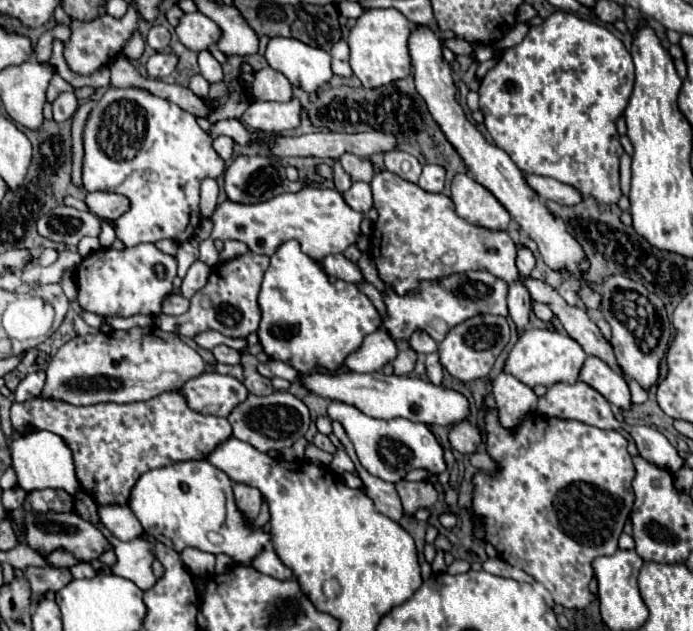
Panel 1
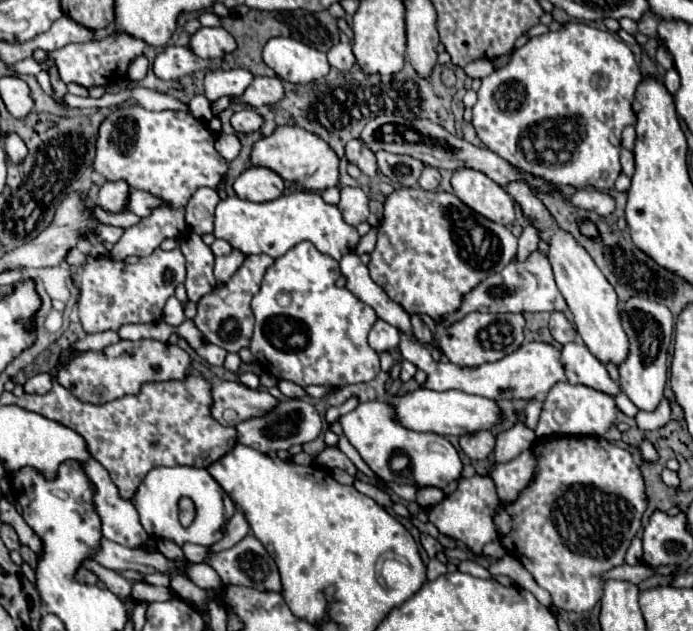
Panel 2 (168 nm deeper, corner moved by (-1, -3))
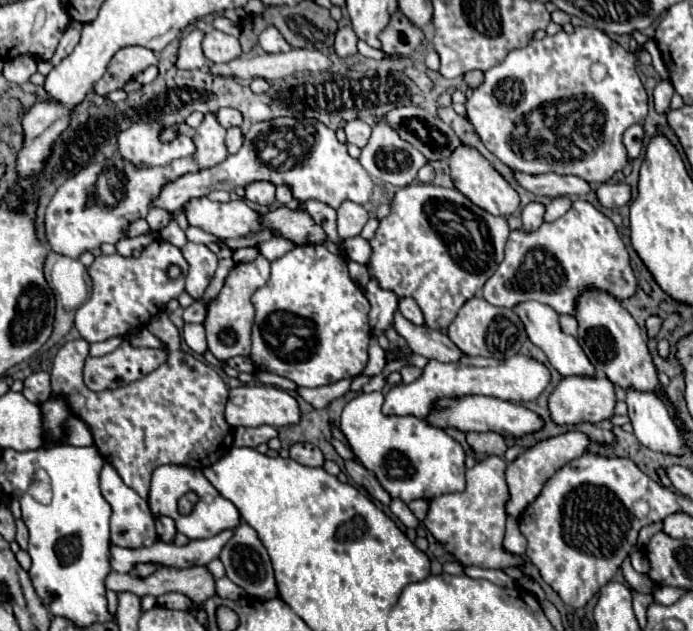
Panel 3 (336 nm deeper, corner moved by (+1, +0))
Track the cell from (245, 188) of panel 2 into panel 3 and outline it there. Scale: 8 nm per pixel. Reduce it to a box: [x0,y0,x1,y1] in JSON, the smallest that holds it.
[246,181,276,205]

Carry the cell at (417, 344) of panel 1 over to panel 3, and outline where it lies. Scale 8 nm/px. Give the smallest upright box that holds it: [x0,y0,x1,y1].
[398,299,424,325]

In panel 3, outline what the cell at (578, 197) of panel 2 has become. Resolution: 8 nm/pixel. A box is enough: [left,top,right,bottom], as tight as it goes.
[596,183,632,209]

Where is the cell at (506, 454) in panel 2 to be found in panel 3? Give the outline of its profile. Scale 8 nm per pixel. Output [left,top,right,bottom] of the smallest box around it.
[424,457,520,569]

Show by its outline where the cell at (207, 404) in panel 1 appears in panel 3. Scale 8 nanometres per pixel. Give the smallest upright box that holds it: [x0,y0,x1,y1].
[226,385,300,427]

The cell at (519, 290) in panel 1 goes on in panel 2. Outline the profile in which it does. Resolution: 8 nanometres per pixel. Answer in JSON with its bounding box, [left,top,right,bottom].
[518,224,540,260]

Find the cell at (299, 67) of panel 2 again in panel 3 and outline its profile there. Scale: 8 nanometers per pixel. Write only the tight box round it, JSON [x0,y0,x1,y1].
[260,27,292,53]

